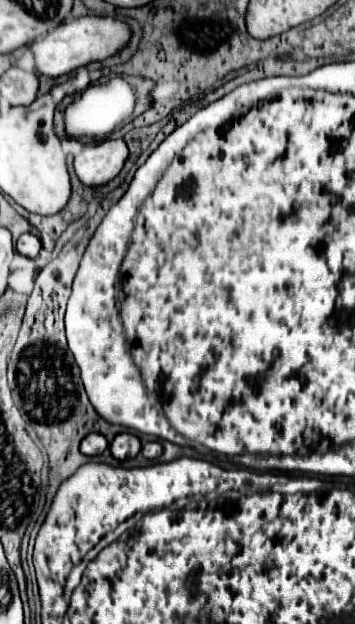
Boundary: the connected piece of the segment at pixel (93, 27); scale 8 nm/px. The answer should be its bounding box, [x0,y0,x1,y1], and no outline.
[31,16,131,76]

